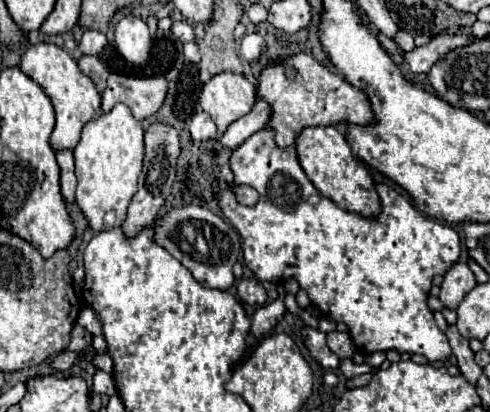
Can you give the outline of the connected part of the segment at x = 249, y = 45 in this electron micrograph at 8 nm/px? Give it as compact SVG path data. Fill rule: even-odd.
M246 34L240 44L240 56L248 62L254 62L264 52L264 40L260 34Z

